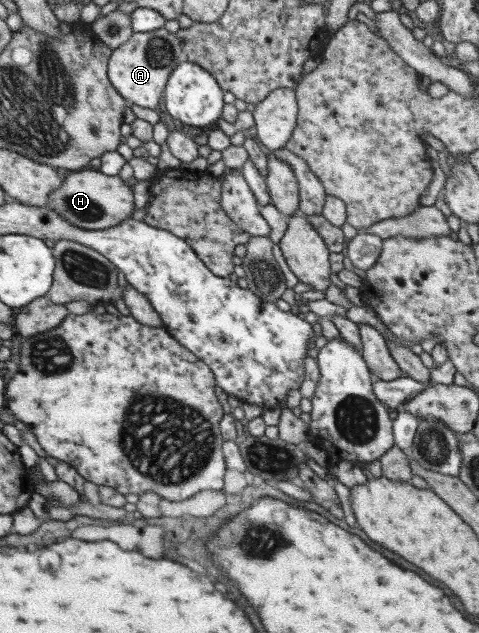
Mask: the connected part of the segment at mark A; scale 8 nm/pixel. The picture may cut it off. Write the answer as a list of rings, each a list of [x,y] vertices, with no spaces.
[[[164,28],[155,29],[147,32],[135,32],[125,43],[119,45],[112,50],[106,65],[106,77],[111,83],[115,91],[127,101],[127,103],[138,105],[139,107],[147,107],[152,110],[157,110],[157,103],[162,99],[163,89],[171,71],[180,63],[186,61],[184,52],[181,51],[181,45],[177,41],[175,34],[168,33]]]

